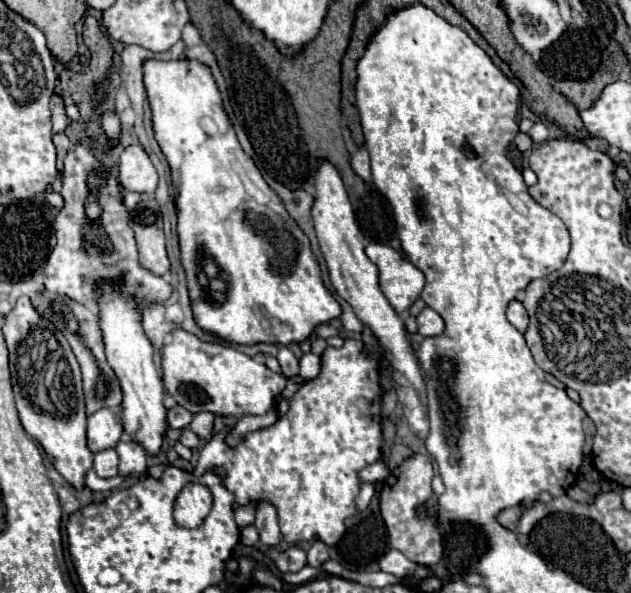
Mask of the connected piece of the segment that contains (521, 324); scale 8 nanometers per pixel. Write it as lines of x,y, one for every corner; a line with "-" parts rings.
511,300
507,306
507,320
523,334
527,330
529,318
527,318
527,310
523,308
523,304
519,300

